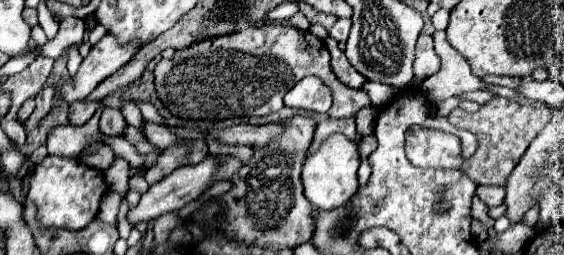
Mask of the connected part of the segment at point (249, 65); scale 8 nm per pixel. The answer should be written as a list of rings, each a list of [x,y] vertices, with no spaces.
[[[250,26],[234,34],[194,42],[188,48],[176,50],[174,58],[160,60],[154,68],[158,98],[170,114],[184,120],[226,120],[278,112],[284,106],[284,94],[304,76],[322,78],[334,92],[330,118],[346,118],[372,104],[364,90],[348,88],[334,76],[330,54],[322,40],[290,26]]]

